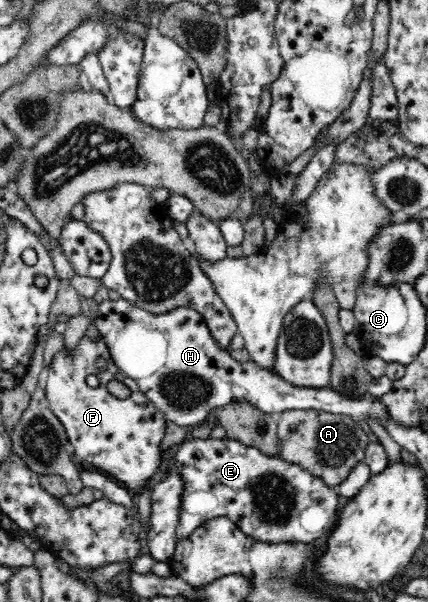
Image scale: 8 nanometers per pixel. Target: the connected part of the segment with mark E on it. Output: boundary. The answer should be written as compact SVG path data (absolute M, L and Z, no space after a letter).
M186 439L176 452L176 472L185 479L185 492L181 507L178 538L192 533L194 527L208 518L226 516L235 521L240 530L248 535L280 542L281 539L296 539L298 542L314 542L326 533L333 532L339 521L340 494L322 478L314 476L300 466L289 465L272 457L265 457L260 450L248 447L240 441L225 439Z

